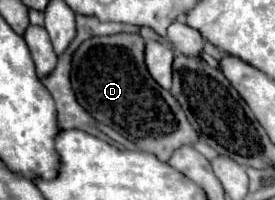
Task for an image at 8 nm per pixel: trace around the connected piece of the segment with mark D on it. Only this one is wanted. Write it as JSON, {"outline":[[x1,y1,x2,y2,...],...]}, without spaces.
{"outline":[[122,32,84,40,72,54,70,82,78,104,92,118,114,128,134,142,138,150,150,152,162,162,168,162,176,148,198,140,176,98,168,90,162,90,148,74,144,64,144,38,140,34]]}

